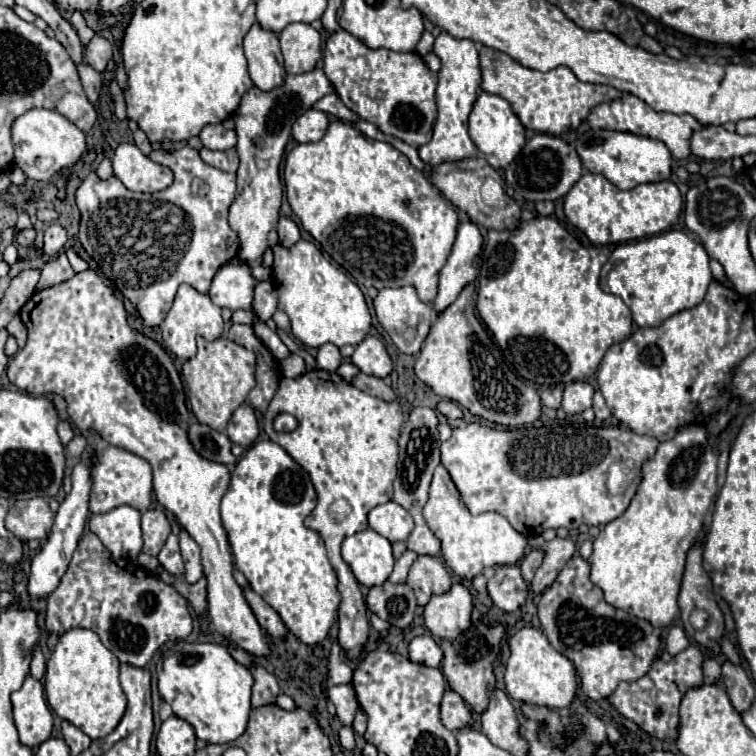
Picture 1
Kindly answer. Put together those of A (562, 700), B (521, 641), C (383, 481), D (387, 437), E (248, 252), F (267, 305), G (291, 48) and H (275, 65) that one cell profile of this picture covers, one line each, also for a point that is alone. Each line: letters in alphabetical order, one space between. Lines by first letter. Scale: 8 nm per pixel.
A B
C D
E
F
G
H

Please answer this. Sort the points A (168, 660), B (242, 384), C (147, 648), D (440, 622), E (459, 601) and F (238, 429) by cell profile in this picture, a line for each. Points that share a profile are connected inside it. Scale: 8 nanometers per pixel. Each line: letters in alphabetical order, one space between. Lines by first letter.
A
B
C
D E
F

